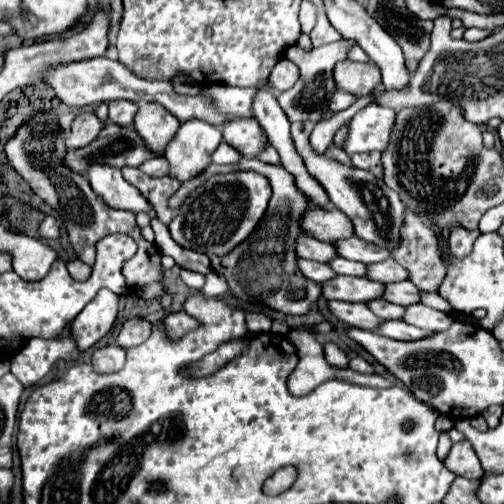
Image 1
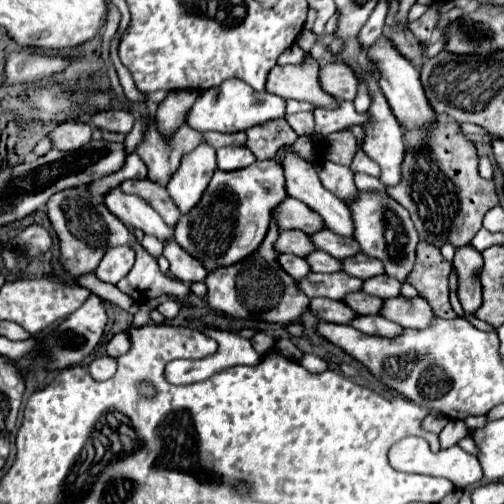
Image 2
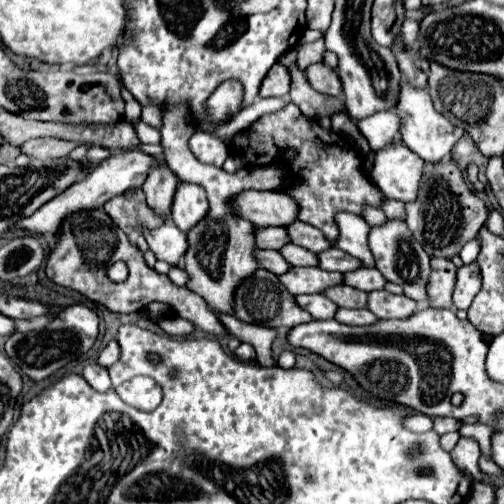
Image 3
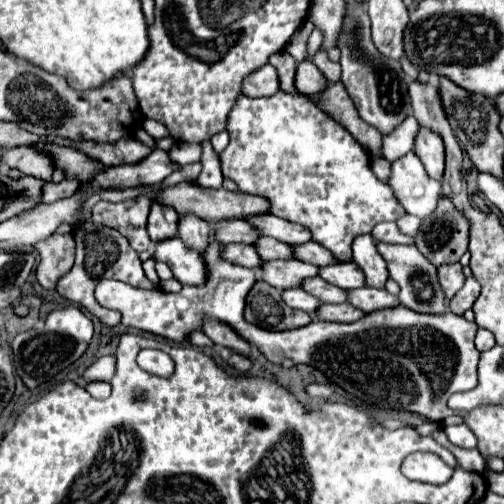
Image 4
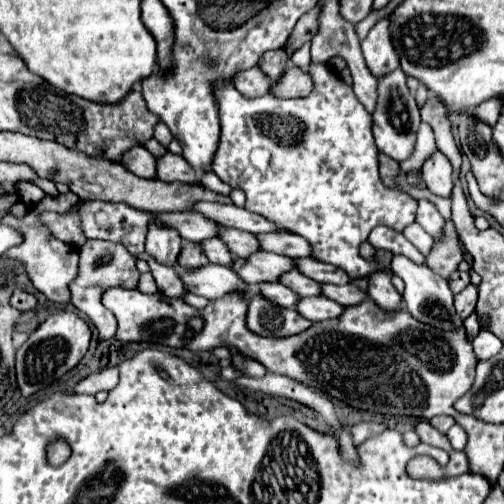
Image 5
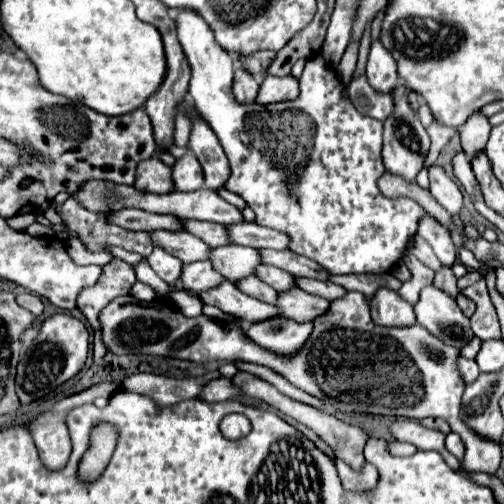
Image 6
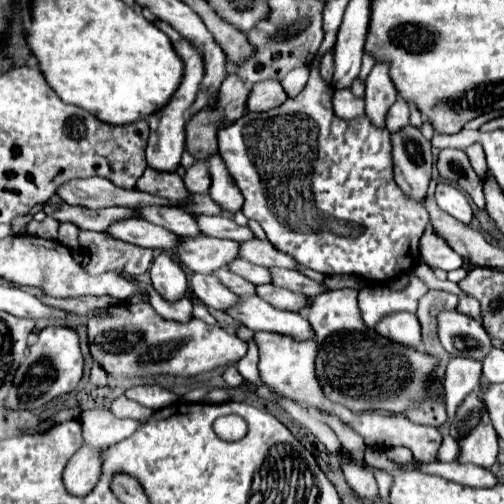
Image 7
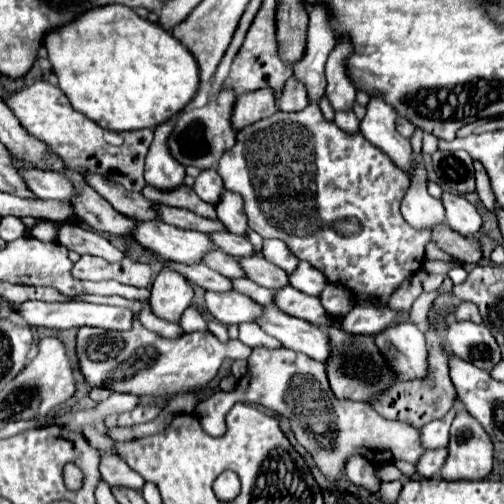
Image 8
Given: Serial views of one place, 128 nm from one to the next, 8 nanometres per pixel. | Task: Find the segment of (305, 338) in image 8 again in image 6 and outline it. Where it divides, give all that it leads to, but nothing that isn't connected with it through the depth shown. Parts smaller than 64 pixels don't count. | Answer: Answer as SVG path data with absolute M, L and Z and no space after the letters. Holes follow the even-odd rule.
M226 278L218 286L200 292L198 298L204 304L218 306L224 314L230 314L230 316L236 316L240 320L246 320L248 324L268 320L268 316L276 316L276 306L264 304L258 298L248 296L234 282L230 282Z

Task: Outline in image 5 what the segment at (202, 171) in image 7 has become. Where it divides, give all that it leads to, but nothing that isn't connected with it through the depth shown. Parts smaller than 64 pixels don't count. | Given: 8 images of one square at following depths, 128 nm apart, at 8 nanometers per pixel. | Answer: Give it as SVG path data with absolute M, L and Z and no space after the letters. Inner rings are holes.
M166 152L164 156L156 158L156 180L162 182L198 182L196 172L182 156Z

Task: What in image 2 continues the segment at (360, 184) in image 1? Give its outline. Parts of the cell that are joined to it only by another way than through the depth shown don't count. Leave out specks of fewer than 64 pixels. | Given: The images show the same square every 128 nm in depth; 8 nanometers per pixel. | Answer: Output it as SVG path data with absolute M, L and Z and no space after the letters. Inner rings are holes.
M298 112L288 116L288 124L296 134L306 134L306 130L314 128L314 114L312 112ZM358 192L354 200L346 202L346 206L350 208L354 222L354 240L360 244L362 252L384 262L386 274L396 276L400 282L404 282L416 262L418 244L418 234L406 208L386 192Z

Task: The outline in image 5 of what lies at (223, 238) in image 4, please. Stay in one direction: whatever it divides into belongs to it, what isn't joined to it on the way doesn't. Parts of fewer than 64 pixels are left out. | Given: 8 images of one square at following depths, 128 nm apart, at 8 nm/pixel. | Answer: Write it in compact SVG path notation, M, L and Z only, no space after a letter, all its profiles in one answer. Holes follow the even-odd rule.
M174 212L174 214L156 214L158 220L164 220L164 224L176 228L182 236L182 240L208 240L216 238L220 234L220 224L198 214L198 212Z

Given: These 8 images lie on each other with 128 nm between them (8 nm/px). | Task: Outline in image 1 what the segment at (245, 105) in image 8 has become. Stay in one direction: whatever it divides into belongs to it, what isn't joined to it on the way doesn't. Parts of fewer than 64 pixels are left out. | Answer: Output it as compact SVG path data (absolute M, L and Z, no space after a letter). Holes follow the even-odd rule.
M344 60L334 68L334 80L340 84L340 90L350 92L354 96L368 96L376 86L382 84L380 68L372 62L352 62Z

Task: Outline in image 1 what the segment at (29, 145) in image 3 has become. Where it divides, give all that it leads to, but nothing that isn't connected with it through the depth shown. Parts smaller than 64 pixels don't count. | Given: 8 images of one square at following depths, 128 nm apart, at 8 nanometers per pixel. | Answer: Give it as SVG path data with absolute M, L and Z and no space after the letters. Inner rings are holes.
M94 112L80 114L74 120L72 128L70 128L70 134L66 138L66 146L68 148L84 148L84 146L88 146L104 126L106 126L106 122L102 122Z

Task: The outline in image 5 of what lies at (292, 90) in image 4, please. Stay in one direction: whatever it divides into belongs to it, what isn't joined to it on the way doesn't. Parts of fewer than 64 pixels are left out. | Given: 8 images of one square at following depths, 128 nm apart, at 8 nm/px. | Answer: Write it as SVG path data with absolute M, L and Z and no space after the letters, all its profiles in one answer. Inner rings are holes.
M280 48L280 50L266 52L266 54L260 58L258 66L260 66L268 76L270 76L272 84L276 84L276 82L280 80L280 76L284 74L284 70L286 70L286 62L288 62L288 60L290 60L288 54Z

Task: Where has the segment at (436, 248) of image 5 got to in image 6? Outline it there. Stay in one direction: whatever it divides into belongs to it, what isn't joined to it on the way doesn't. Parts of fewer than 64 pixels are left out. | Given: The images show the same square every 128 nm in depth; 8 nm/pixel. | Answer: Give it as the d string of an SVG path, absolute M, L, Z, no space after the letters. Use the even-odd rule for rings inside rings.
M442 266L442 268L434 274L434 282L436 282L436 288L444 288L444 292L448 292L450 296L456 296L456 294L458 294L456 276L454 276L454 272L452 272L450 266Z

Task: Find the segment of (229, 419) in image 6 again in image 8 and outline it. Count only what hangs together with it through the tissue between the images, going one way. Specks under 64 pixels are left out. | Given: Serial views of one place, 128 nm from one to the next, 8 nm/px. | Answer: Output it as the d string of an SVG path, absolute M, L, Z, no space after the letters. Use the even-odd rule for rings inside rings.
M258 346L252 350L248 358L248 368L250 368L248 374L238 382L236 390L228 393L216 392L208 400L200 402L200 406L196 408L202 428L210 436L222 436L227 429L225 416L229 409L234 402L246 400L246 402L258 402L268 410L286 416L292 422L292 426L320 426L318 434L322 434L322 430L332 430L332 440L318 440L316 444L308 446L308 450L316 456L316 460L328 460L322 466L322 472L326 476L336 476L336 472L342 472L346 458L352 454L360 454L374 464L392 460L406 460L416 464L418 458L424 454L418 428L396 420L384 420L370 404L338 400L328 386L326 366L302 352L292 352L288 348L270 350Z

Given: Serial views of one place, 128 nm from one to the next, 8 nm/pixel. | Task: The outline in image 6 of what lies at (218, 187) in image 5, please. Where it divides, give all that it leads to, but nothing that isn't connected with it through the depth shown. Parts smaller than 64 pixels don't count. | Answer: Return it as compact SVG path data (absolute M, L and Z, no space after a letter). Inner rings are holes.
M220 188L220 190L216 190L216 194L220 196L220 198L224 198L224 200L228 200L230 204L234 204L234 206L238 206L240 210L244 210L244 206L246 206L246 202L238 196L238 194L234 194L234 192L230 192L230 190L226 190L226 188Z

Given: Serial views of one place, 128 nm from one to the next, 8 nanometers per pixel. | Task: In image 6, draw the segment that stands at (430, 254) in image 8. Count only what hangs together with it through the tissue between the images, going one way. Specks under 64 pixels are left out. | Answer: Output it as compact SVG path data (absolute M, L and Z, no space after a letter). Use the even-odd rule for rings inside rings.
M424 214L418 224L418 234L434 248L436 256L444 266L452 266L456 262L456 246L452 244L450 232L436 218Z

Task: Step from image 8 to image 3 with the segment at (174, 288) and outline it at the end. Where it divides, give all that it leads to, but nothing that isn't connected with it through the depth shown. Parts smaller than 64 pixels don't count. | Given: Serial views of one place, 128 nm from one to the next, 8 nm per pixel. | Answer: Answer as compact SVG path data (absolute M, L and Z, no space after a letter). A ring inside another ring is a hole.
M162 164L162 166L150 168L142 190L146 194L148 204L156 212L160 212L160 214L168 212L170 214L170 206L172 206L172 196L176 192L176 184L178 184L176 174L166 164Z

